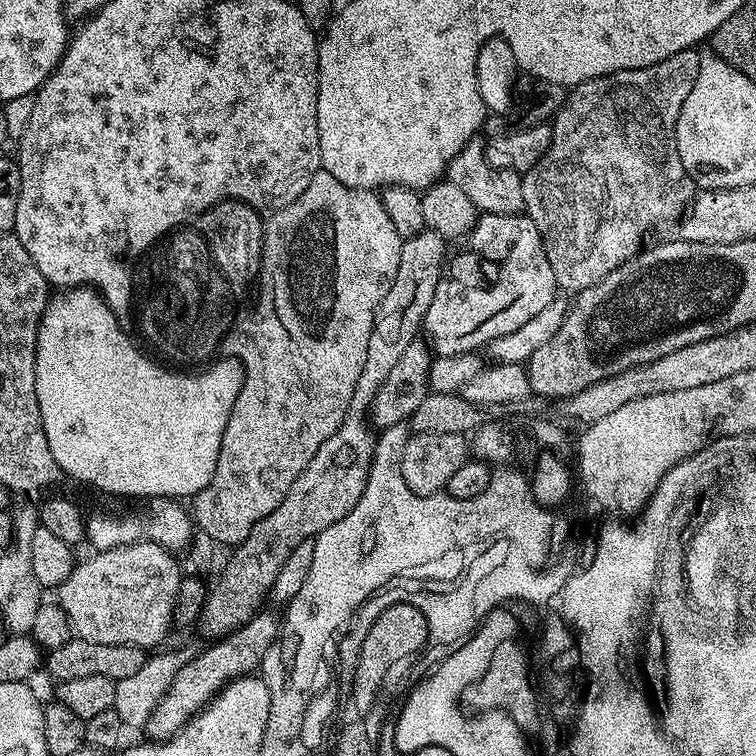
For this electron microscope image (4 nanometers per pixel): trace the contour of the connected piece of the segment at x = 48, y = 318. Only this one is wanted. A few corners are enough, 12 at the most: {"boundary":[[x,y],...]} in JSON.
{"boundary":[[91,286],[53,295],[36,393],[65,477],[195,498],[242,390],[136,349]]}

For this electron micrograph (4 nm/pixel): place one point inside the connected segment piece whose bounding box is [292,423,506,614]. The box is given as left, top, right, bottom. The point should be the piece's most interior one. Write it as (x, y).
(390, 528)

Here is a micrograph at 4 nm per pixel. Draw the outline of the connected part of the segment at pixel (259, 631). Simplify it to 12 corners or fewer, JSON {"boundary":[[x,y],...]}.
{"boundary":[[261,610],[197,651],[142,727],[170,739],[229,681],[255,673],[280,634]]}

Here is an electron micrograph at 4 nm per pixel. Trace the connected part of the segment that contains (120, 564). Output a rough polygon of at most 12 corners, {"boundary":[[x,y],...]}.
{"boundary":[[149,540],[91,554],[58,589],[73,633],[155,649],[177,557]]}

